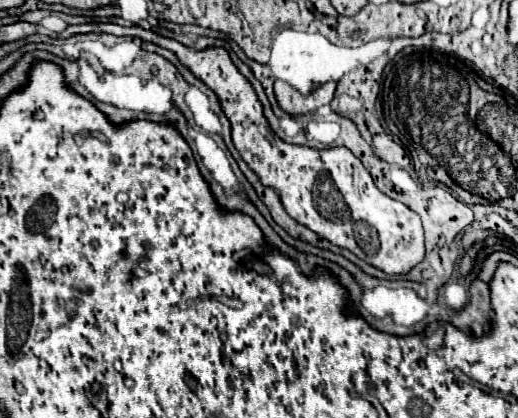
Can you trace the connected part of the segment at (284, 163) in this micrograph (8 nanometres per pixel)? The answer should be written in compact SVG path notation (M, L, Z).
M127 30L127 36L141 38L143 42L151 42L175 52L179 62L215 92L223 114L231 122L231 138L237 152L259 176L261 184L273 188L279 194L285 212L293 220L307 226L327 242L351 250L357 258L389 276L407 274L425 258L419 216L403 202L385 196L373 184L361 160L355 158L347 148L313 150L305 146L291 146L279 140L271 132L251 84L239 74L223 48L207 48L201 52L179 44L177 40L163 38L151 30L143 30L141 34Z

